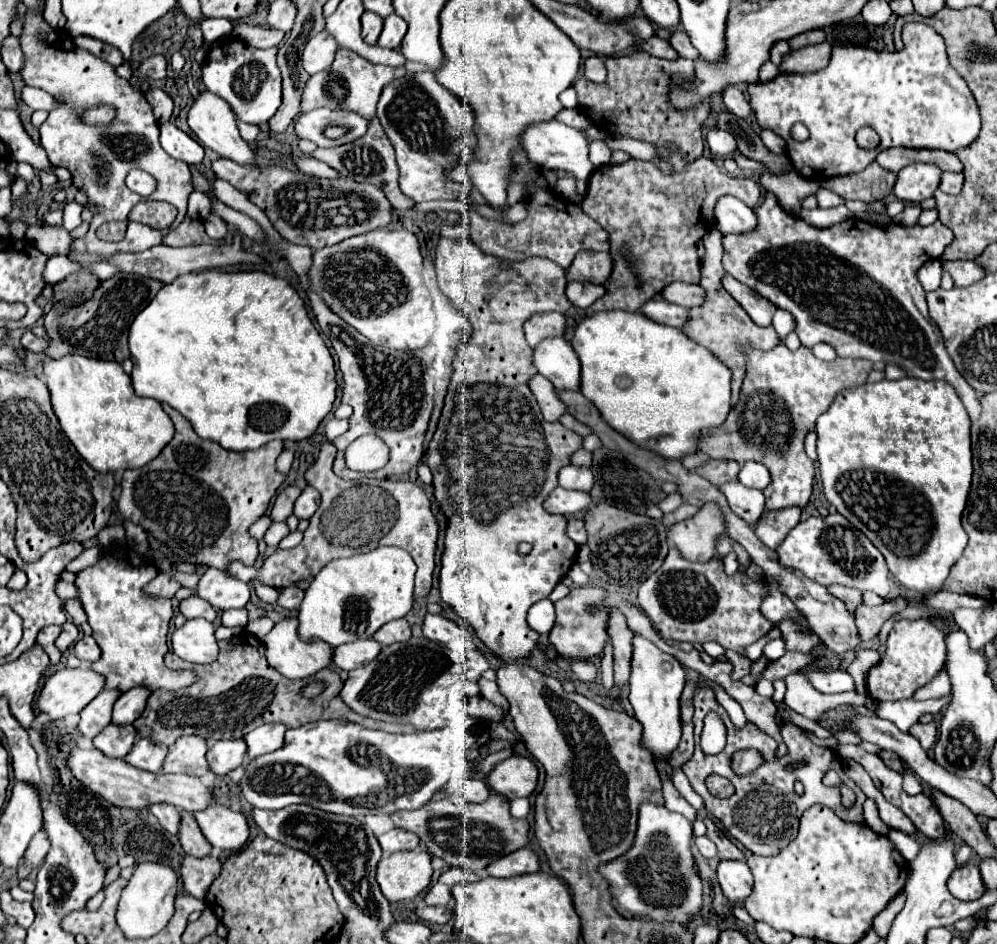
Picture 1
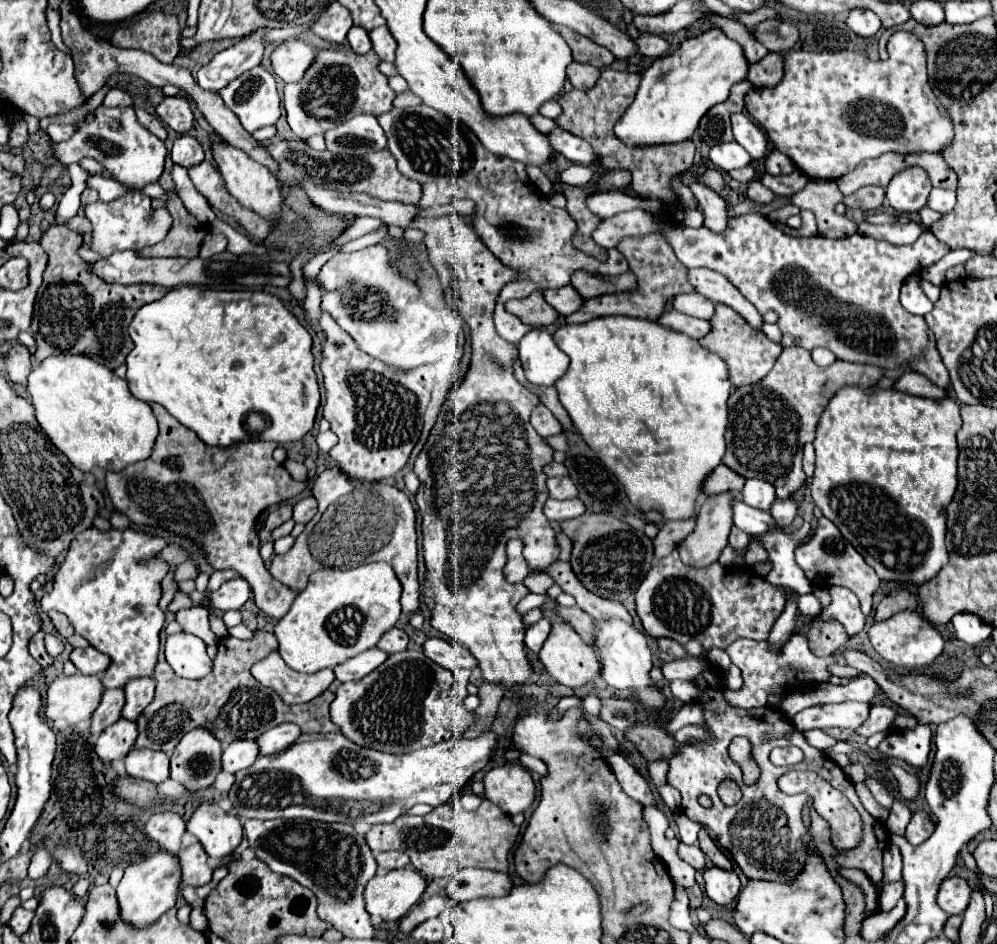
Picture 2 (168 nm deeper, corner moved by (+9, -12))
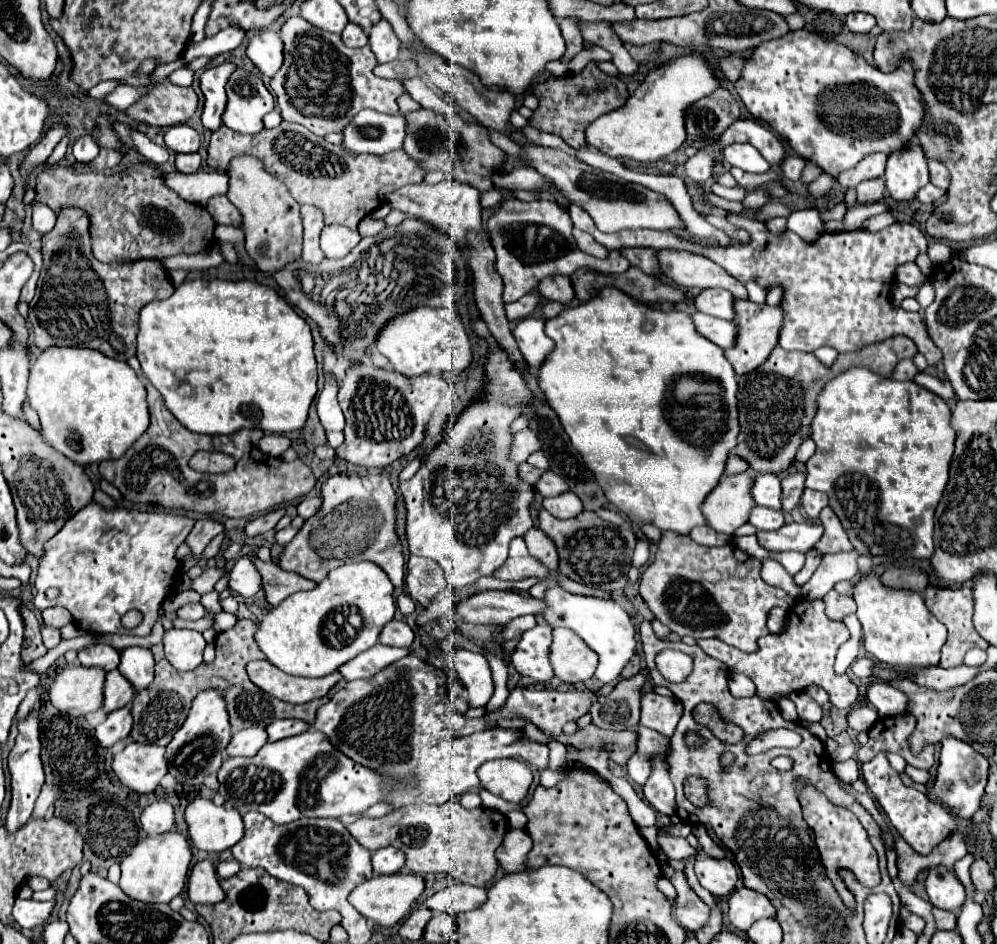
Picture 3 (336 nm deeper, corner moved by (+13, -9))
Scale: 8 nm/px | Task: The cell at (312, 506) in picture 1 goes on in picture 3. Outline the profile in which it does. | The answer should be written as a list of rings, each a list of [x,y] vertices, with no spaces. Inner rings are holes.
[[[308,496],[308,498],[304,498],[304,500],[296,506],[298,516],[302,516],[304,520],[306,520],[306,518],[310,518],[310,516],[314,516],[314,514],[318,512],[320,504],[322,504],[322,500],[320,500],[318,496]]]

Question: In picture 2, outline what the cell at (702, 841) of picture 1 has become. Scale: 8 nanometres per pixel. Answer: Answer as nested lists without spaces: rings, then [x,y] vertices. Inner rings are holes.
[[[678,843],[678,857],[686,863],[690,863],[694,869],[704,869],[706,867],[706,855],[702,853],[702,849],[698,845],[686,845],[686,843]]]

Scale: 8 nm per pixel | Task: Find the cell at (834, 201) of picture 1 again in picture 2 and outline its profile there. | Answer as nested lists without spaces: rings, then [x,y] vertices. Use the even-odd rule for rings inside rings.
[[[800,211],[800,217],[802,217],[802,227],[800,227],[800,229],[796,229],[794,233],[796,233],[796,235],[802,235],[802,237],[816,235],[816,233],[818,233],[818,229],[816,229],[814,213],[810,213],[810,211]]]

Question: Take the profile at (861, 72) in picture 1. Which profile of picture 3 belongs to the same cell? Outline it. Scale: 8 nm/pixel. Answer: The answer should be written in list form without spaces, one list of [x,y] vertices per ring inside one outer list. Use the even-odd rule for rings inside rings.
[[[808,30],[790,32],[786,38],[758,46],[746,62],[742,76],[734,82],[734,88],[754,118],[768,122],[798,156],[818,164],[832,176],[854,168],[872,152],[892,154],[902,150],[916,136],[926,114],[926,102],[914,84],[914,66],[908,56],[900,60],[894,72],[882,72],[850,48]]]

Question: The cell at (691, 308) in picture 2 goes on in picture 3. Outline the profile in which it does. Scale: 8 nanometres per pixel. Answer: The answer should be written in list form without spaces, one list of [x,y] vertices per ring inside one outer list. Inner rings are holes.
[[[708,288],[692,298],[692,304],[696,306],[698,312],[724,318],[724,320],[734,318],[732,302],[734,302],[732,294],[728,294],[728,290],[722,290],[722,288]]]

